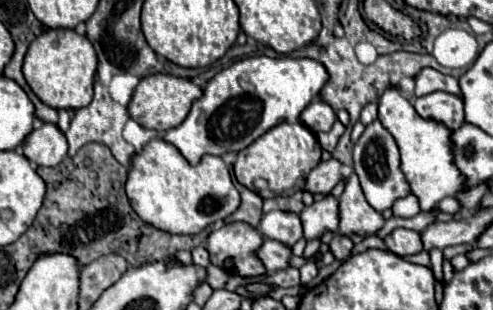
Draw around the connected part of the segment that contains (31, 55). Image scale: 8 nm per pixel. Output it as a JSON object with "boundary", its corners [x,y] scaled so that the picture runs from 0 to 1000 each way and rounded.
{"boundary":[[[118,90],[118,97],[89,97],[57,155],[49,187],[49,252],[65,297],[97,342],[122,348],[170,348],[187,323],[187,271],[191,239],[199,219],[199,187],[191,148],[174,116],[154,110],[150,97]]]}

